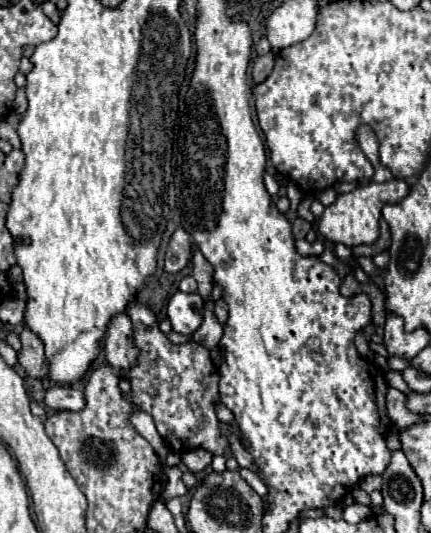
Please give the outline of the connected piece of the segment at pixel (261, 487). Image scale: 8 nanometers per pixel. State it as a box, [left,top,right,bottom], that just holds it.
[239,468,269,511]

